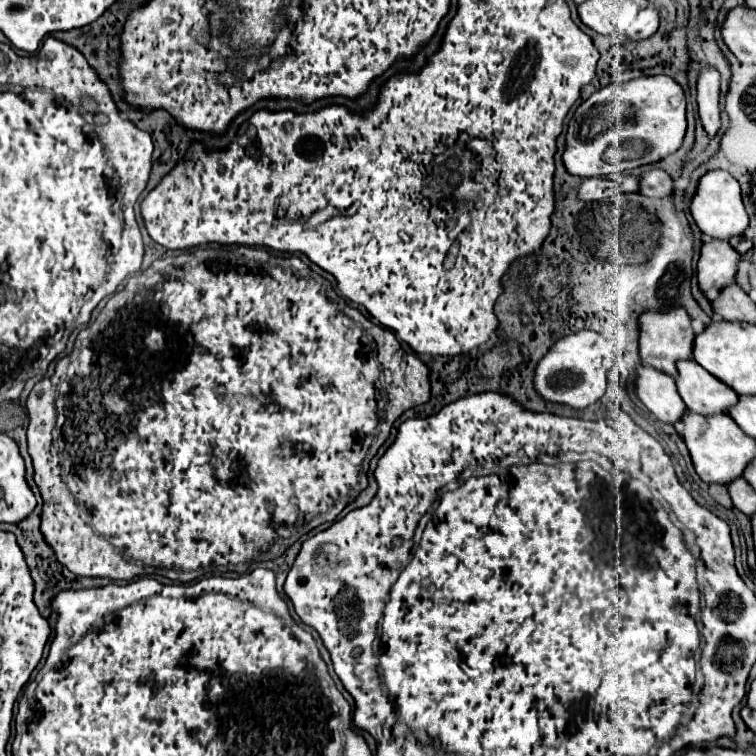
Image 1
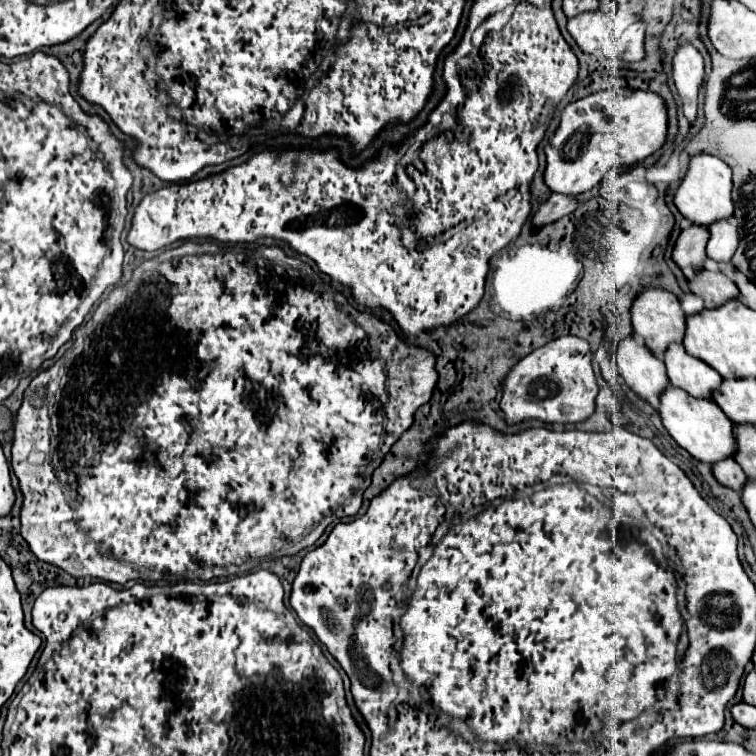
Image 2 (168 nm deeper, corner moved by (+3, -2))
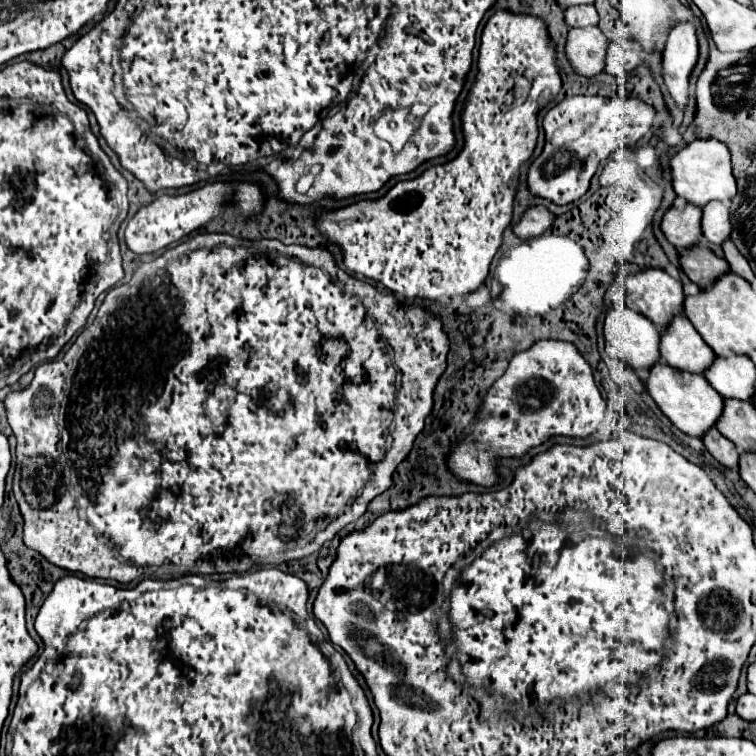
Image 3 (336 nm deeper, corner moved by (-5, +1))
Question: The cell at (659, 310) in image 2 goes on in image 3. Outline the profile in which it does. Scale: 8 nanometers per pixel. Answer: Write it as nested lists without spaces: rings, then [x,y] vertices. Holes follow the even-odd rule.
[[[649,268],[625,276],[625,288],[635,294],[635,306],[663,330],[675,314],[683,312],[683,286],[665,270]]]

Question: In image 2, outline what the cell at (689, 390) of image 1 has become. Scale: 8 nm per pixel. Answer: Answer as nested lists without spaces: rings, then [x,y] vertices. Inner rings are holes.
[[[669,345],[665,351],[665,365],[671,385],[687,391],[693,397],[711,399],[713,391],[723,383],[715,369],[705,365],[701,359],[687,355],[683,345]]]

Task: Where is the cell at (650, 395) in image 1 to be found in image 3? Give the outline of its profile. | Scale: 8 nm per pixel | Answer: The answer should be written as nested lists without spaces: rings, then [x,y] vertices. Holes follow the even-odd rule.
[[[619,300],[617,304],[613,304],[603,320],[603,336],[605,336],[605,352],[625,364],[629,364],[631,368],[643,368],[649,370],[657,360],[659,360],[659,330],[657,326],[643,316],[641,312],[637,312],[635,308],[627,306],[625,300]]]

